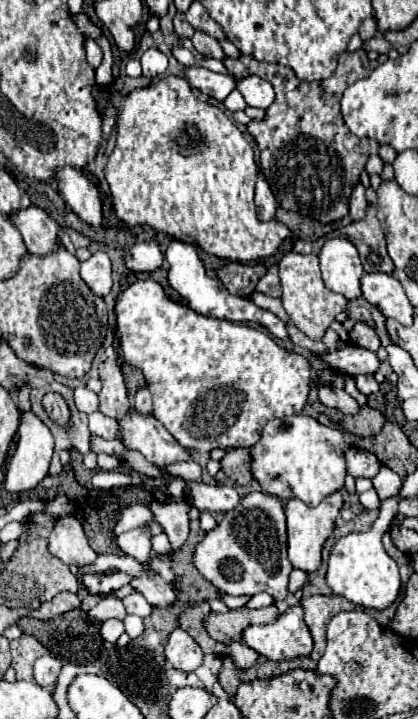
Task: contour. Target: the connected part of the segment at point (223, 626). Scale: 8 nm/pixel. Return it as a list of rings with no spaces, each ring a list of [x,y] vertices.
[[[270,605],[266,609],[252,609],[252,611],[242,607],[242,609],[230,609],[228,613],[210,613],[204,625],[212,639],[228,645],[232,641],[242,641],[242,631],[248,625],[274,623],[276,617],[278,617],[276,605]]]

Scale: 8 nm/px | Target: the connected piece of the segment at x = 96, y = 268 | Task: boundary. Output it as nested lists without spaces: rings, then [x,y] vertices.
[[[98,251],[88,261],[84,261],[80,265],[80,275],[94,295],[106,297],[112,291],[112,269],[110,259],[104,251]]]

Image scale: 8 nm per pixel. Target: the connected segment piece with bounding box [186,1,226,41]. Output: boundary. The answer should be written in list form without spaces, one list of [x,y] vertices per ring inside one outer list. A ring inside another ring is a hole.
[[[194,1],[194,3],[192,3],[192,7],[186,11],[186,19],[188,19],[188,23],[190,23],[196,31],[202,31],[202,33],[206,33],[206,35],[210,35],[210,37],[214,37],[214,39],[218,39],[218,41],[226,39],[222,27],[208,15],[208,11],[202,7],[200,1]]]

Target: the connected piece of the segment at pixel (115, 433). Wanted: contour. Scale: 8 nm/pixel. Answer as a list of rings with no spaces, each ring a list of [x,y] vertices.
[[[92,413],[88,415],[90,419],[90,431],[92,435],[98,435],[102,439],[118,439],[120,437],[120,425],[116,419],[112,417],[106,417],[102,413]]]

